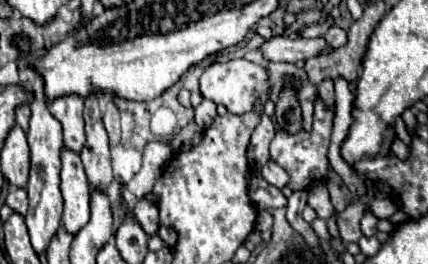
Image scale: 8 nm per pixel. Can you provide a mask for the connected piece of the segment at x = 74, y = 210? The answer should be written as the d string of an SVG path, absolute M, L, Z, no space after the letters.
M71 150L61 152L61 192L65 200L63 210L63 228L69 234L77 234L89 222L89 184L85 178L85 170L81 166L81 158Z

